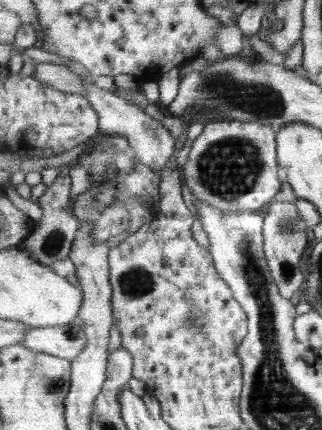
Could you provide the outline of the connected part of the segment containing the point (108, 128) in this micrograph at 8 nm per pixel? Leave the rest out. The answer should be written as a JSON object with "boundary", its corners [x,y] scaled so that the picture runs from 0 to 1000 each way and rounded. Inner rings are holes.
{"boundary":[[[276,174],[252,177],[270,188],[273,230],[307,260],[311,309],[382,316],[401,330],[401,353],[413,358],[441,381],[472,391],[484,400],[516,395],[528,381],[534,363],[547,351],[550,323],[497,286],[497,279],[478,277],[447,263],[447,251],[407,242],[388,228],[373,228],[354,214],[332,212],[301,202],[280,186]]]}

